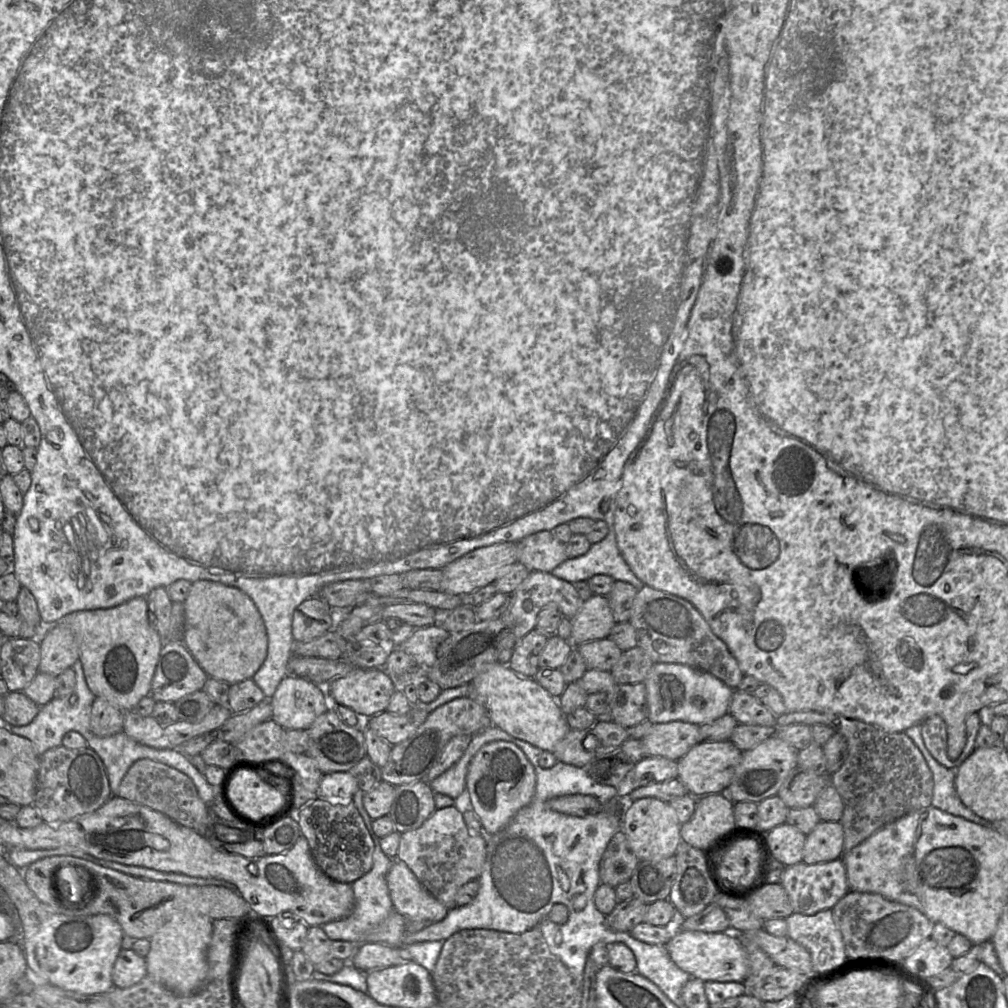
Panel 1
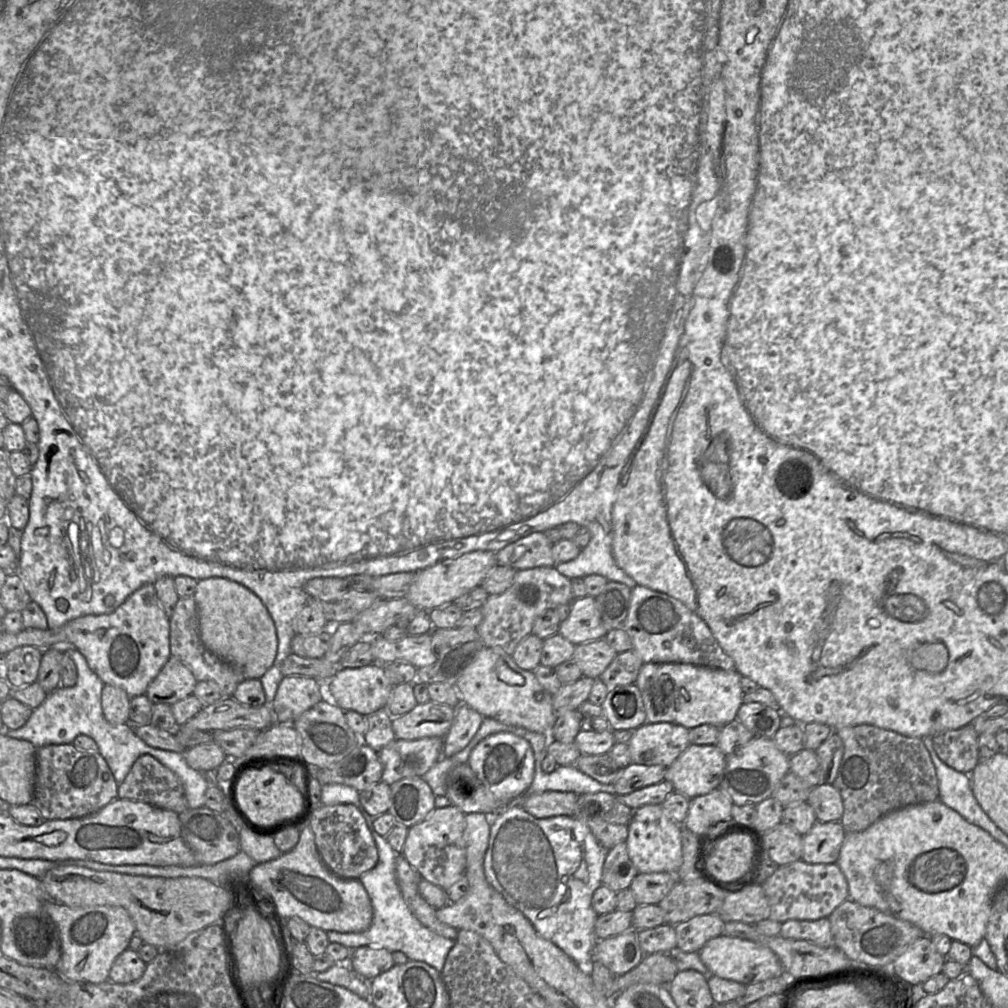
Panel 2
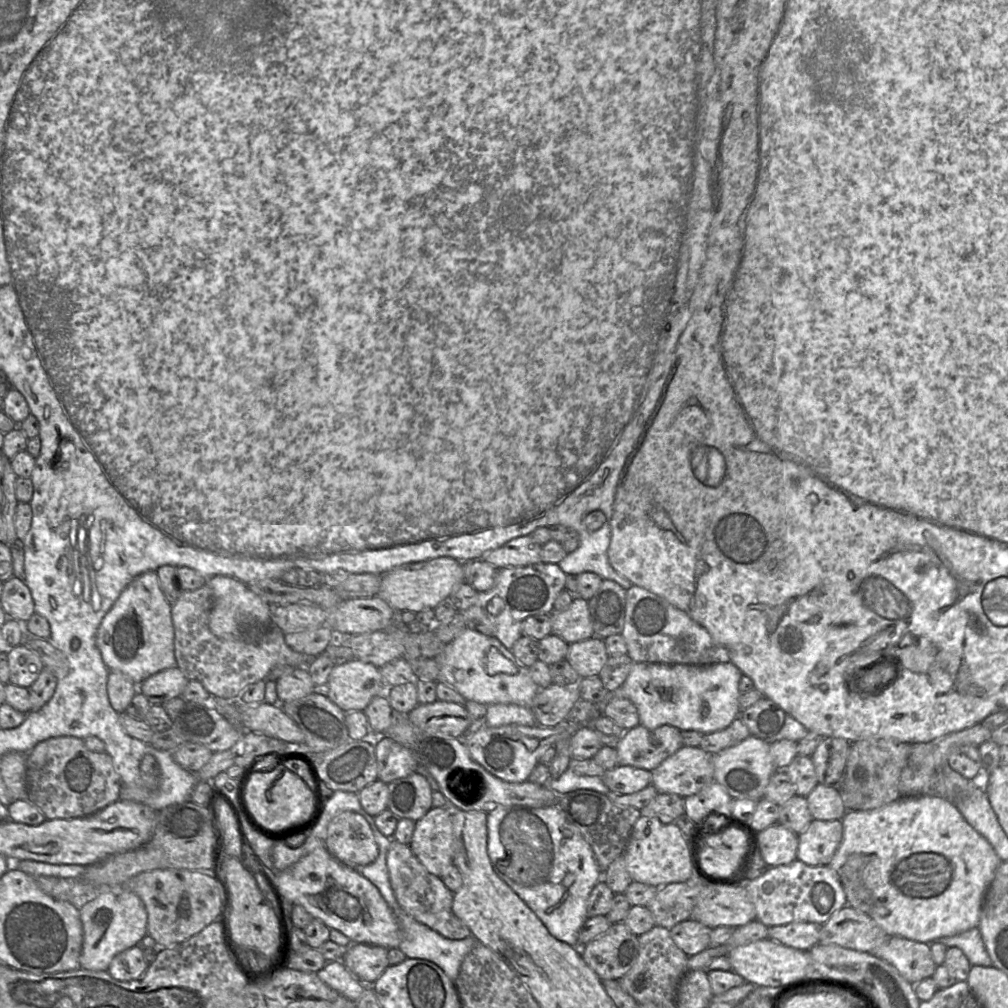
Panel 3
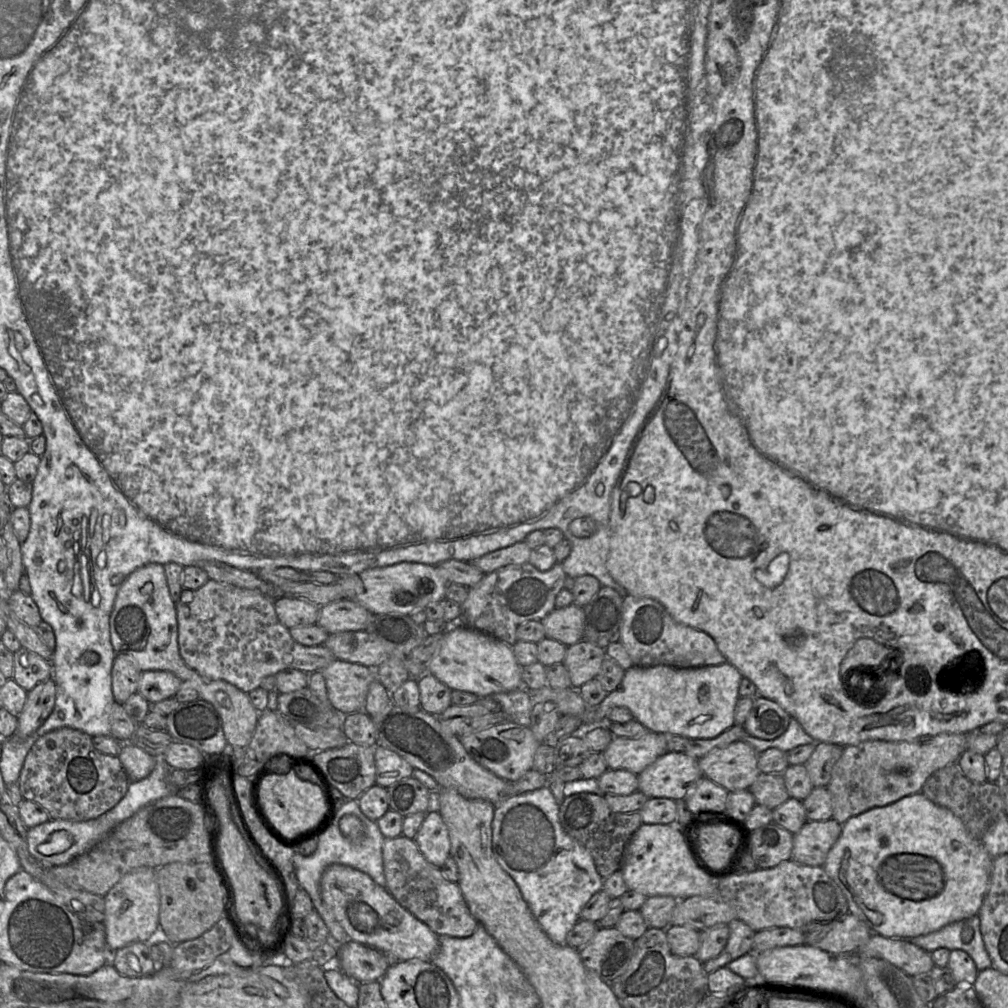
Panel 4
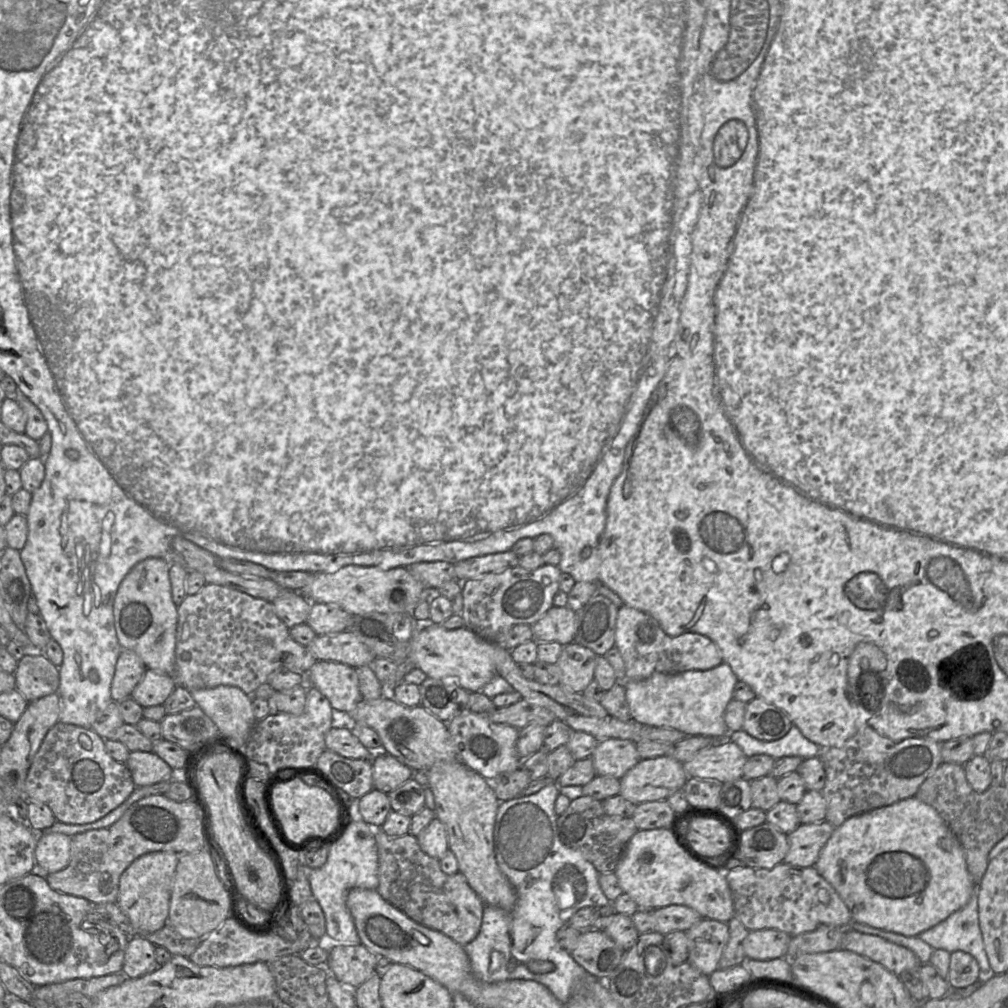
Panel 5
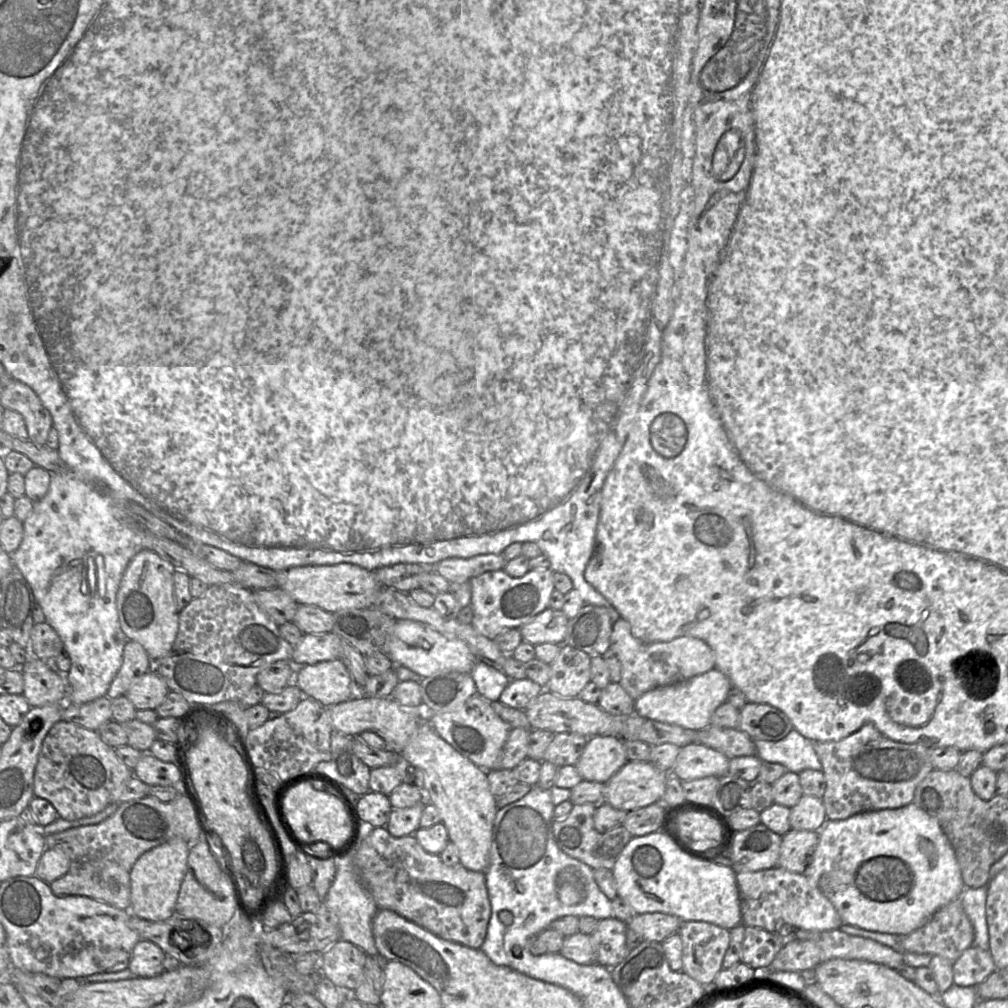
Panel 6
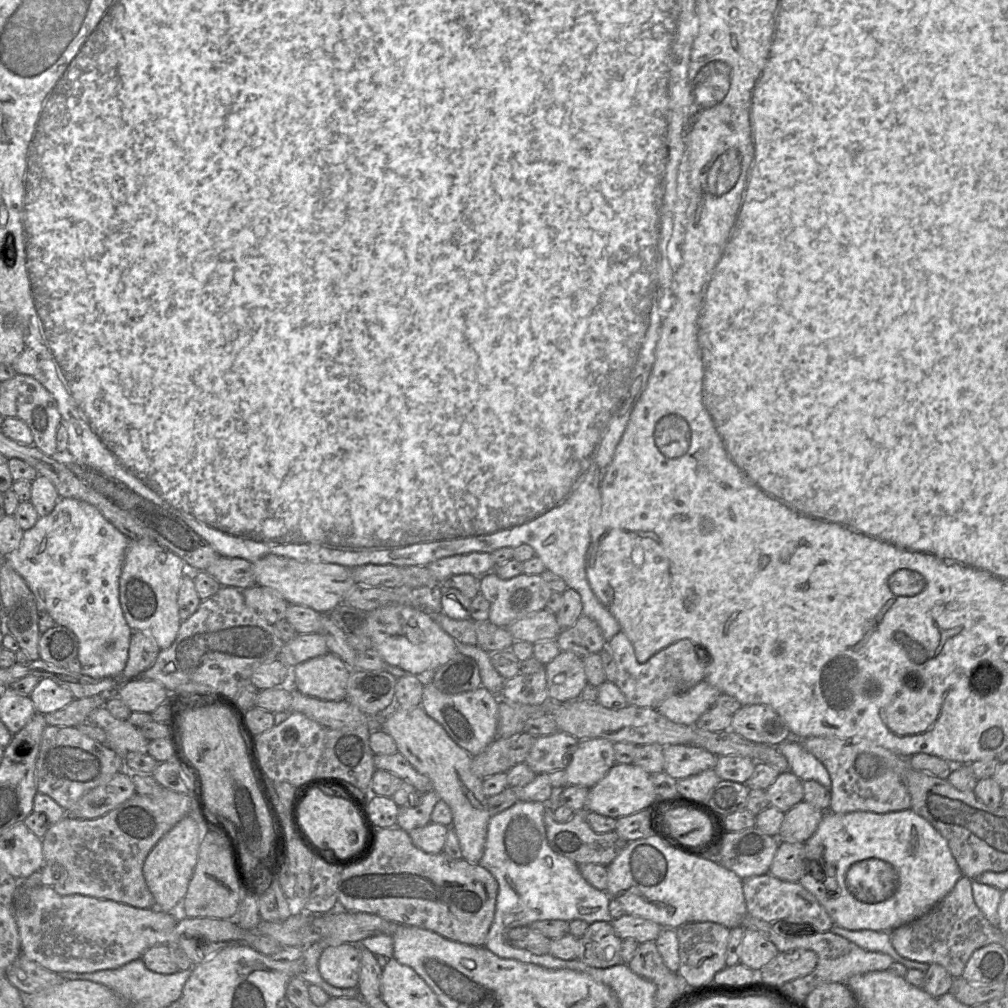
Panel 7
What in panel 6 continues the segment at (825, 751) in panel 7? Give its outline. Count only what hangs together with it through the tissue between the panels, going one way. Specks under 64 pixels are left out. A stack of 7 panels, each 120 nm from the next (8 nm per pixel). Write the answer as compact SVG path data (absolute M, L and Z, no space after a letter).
M871 723L838 741L813 742L825 776L826 789L822 797L827 820L844 820L863 811L899 808L913 802L917 785L934 768L930 748L919 743L903 743L881 734Z

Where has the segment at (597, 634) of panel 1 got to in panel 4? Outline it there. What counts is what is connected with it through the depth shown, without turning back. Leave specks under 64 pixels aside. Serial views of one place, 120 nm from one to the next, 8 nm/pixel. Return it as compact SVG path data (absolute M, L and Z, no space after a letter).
M572 603L563 608L555 607L544 619L546 637L571 646L584 639L584 608Z

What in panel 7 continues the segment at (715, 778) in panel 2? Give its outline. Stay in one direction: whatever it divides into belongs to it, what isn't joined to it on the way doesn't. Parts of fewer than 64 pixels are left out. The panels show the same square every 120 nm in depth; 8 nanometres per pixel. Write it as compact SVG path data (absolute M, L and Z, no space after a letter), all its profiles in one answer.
M616 763L596 785L589 789L586 809L589 812L618 819L644 810L655 796L650 773L635 764Z

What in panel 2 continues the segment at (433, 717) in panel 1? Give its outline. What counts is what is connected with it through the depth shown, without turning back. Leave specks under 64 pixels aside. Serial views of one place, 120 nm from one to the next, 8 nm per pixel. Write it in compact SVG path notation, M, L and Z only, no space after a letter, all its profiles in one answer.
M394 738L378 753L382 781L391 785L403 778L422 777L443 756L444 738Z

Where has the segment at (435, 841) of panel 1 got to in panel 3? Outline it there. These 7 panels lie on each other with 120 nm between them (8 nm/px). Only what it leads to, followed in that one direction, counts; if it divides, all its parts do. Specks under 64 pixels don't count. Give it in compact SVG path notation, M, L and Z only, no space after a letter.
M432 807L415 822L409 847L431 874L441 877L453 864L451 807Z

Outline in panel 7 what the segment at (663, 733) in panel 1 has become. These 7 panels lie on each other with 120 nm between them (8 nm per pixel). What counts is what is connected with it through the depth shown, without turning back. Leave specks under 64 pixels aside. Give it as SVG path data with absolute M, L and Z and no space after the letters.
M602 738L581 740L564 769L566 785L592 788L615 764L612 742Z

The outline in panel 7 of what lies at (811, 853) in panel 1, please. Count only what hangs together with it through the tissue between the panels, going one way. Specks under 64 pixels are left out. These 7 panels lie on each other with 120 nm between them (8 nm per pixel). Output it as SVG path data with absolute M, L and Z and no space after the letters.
M779 841L779 845L769 869L774 877L799 882L802 877L804 843Z

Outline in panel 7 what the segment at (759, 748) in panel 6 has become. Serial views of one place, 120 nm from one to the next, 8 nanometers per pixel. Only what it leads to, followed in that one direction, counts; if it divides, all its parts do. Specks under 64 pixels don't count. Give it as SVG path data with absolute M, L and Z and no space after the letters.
M789 738L776 745L778 751L787 759L789 772L802 781L815 780L830 790L831 779L825 766L800 743L799 739Z

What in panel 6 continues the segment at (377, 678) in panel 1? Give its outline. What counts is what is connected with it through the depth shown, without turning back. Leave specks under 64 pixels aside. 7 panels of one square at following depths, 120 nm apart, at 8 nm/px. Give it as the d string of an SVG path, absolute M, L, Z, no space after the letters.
M340 659L297 667L297 686L304 696L325 707L356 695L351 675Z

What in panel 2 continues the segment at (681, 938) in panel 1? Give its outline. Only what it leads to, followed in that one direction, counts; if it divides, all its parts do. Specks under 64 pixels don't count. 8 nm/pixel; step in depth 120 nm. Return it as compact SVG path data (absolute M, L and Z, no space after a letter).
M721 934L707 941L698 955L712 975L744 985L785 975L781 962L770 948L746 939Z

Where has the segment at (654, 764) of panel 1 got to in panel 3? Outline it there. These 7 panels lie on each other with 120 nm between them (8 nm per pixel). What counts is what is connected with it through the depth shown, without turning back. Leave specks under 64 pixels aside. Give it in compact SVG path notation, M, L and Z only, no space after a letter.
M627 765L605 771L602 779L610 791L618 794L633 794L652 785L650 771Z

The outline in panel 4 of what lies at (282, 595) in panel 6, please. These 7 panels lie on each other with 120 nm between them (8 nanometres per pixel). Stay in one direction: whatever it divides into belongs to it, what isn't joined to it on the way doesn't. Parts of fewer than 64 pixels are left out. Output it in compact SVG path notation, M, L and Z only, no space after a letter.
M282 596L274 600L278 620L288 629L317 623L320 607L306 600Z

